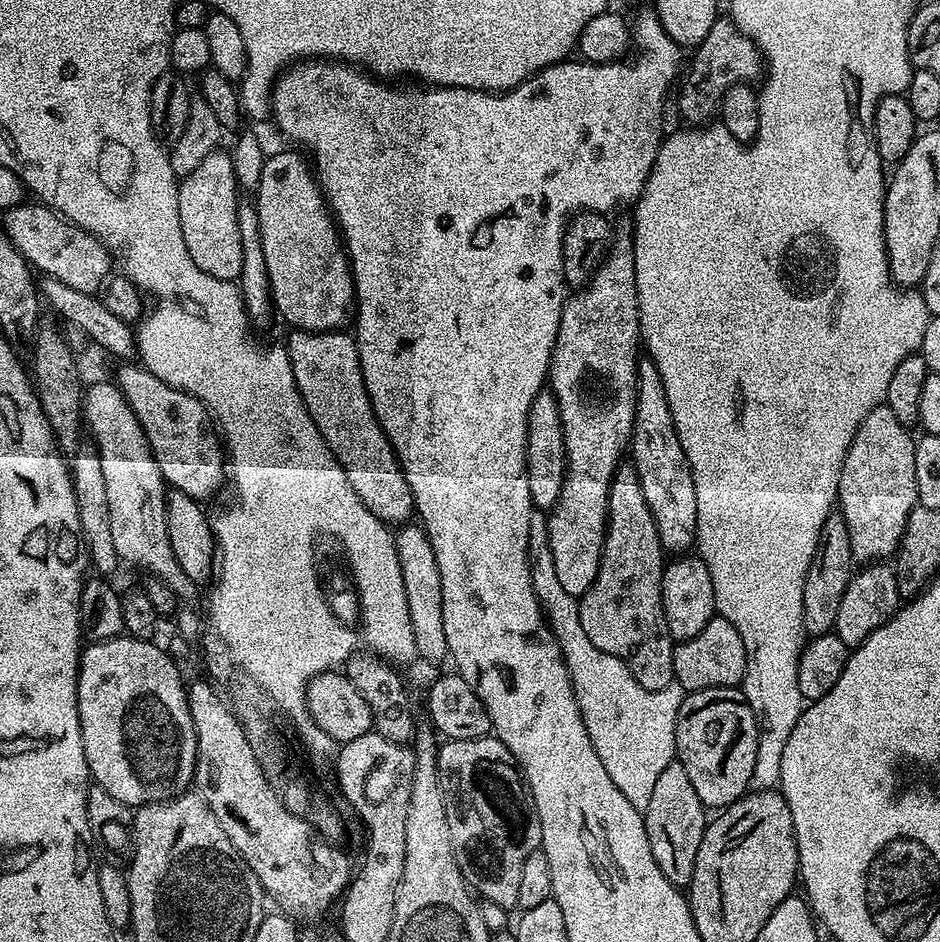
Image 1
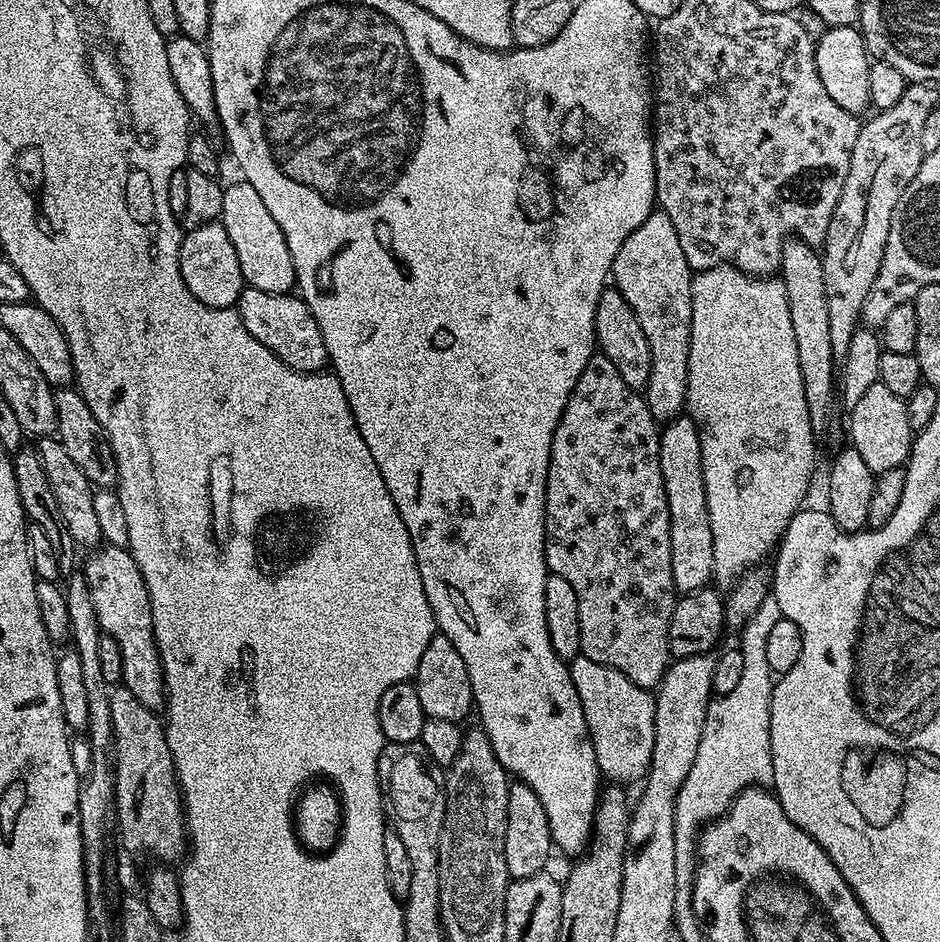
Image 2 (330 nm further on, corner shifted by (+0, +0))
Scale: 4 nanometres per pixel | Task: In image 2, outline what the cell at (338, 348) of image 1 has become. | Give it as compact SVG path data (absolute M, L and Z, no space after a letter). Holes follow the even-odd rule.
M245 287L234 307L240 313L242 326L246 326L246 330L254 334L262 346L269 348L283 364L289 364L295 372L319 372L329 363L322 330L318 330L314 314L310 314L306 302L299 295L286 292L270 294L266 290Z

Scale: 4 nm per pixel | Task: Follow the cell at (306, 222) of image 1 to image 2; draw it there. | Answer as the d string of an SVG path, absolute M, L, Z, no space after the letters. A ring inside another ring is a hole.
M237 178L232 185L229 183L225 187L219 221L226 234L230 234L230 242L234 242L238 266L242 266L242 278L247 287L266 290L270 294L291 293L296 288L294 262L290 258L290 246L286 246L282 226L274 222L262 198L258 198L258 190L254 190L248 180Z

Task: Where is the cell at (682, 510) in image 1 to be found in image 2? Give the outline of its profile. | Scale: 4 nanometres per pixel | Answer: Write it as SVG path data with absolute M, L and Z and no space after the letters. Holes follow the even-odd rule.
M653 210L646 222L642 222L642 226L638 226L638 230L634 230L626 242L622 242L622 250L618 250L612 263L611 283L622 294L622 298L630 302L630 310L634 310L638 326L642 326L642 334L646 334L650 342L652 373L648 379L646 399L652 417L657 422L667 422L681 415L688 402L693 275L692 267L686 262L686 254L682 254L682 242L678 242L678 230L674 230L674 222L670 222L666 213L659 210Z

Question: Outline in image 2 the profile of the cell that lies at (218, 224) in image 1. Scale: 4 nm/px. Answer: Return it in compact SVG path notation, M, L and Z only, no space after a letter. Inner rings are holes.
M219 220L199 224L197 228L188 228L183 233L180 242L180 269L186 290L190 290L198 302L211 308L233 307L239 302L246 287L242 278L242 266L238 266L234 242L230 242L230 234L226 234Z

